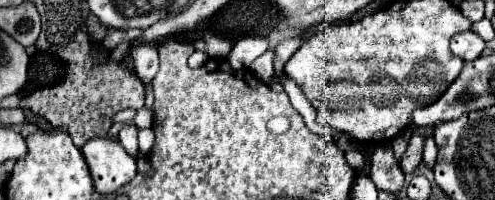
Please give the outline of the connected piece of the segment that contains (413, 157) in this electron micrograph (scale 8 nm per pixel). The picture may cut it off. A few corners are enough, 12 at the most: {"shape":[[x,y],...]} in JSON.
{"shape":[[432,127],[414,131],[400,159],[404,173],[420,165],[424,141]]}

